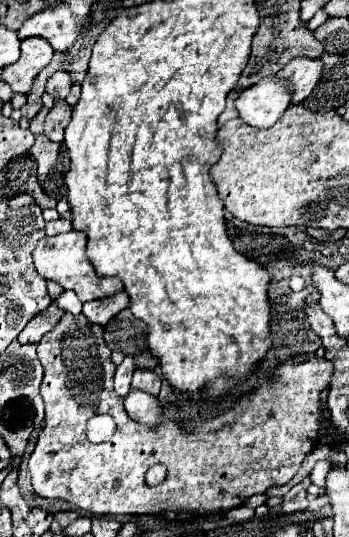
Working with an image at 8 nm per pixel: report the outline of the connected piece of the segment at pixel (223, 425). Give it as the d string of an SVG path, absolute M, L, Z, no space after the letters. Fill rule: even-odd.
M65 313L55 329L39 341L37 357L45 369L41 381L45 427L29 457L35 493L47 499L65 499L93 515L157 515L171 521L187 521L195 515L223 515L243 505L255 493L289 483L323 431L327 411L319 407L319 393L329 385L333 373L333 365L325 357L309 355L301 363L287 359L269 369L269 379L235 399L227 411L205 417L197 427L187 431L181 421L173 419L179 413L175 403L163 407L163 419L157 427L139 423L127 415L123 397L113 391L115 363L103 339L103 327L91 323L83 313ZM159 463L167 469L167 477L159 485L149 485L145 475Z

